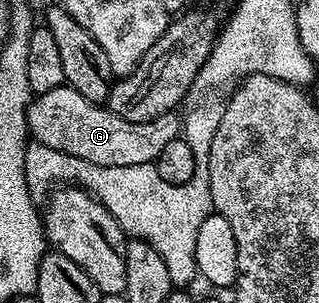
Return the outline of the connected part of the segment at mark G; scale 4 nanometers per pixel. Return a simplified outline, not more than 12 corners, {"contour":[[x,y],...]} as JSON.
{"contour":[[66,84],[27,110],[34,141],[105,168],[150,167],[178,113],[117,116]]}

